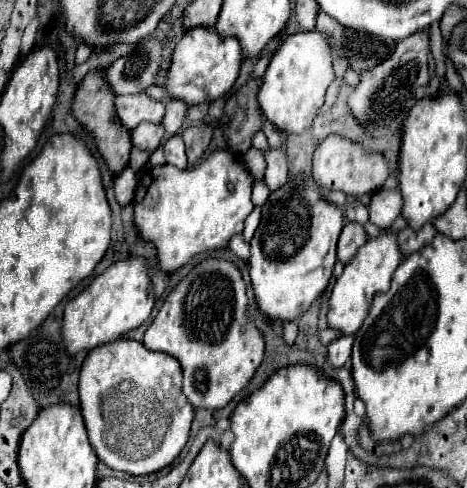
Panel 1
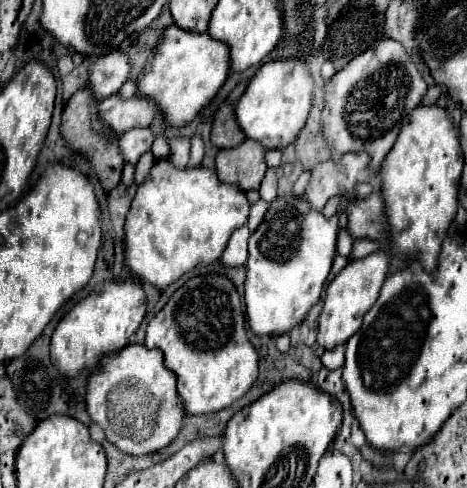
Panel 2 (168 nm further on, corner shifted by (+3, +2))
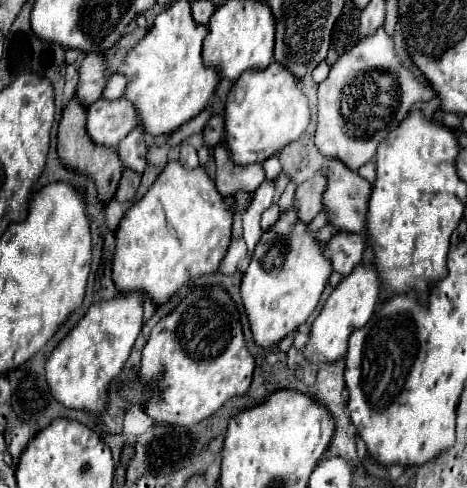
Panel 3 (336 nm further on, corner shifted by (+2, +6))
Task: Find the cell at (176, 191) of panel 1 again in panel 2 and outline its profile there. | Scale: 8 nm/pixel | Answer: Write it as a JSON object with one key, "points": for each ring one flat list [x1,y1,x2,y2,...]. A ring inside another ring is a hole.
{"points":[[160,159,150,177,138,187,132,207,126,217,124,233,126,233,126,249,124,249,124,265,126,269,140,281,154,285,156,289,164,289,170,283,178,281,186,271,198,265,210,265,220,259,222,251,234,229,242,227,248,221,250,203,246,193,234,189,234,185,224,185,218,181,214,169,176,169,168,159]]}

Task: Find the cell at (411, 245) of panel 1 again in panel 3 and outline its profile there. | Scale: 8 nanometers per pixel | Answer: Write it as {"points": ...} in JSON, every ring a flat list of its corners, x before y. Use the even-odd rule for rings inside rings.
{"points":[[327,159,323,173,327,173,323,205,331,215,333,227,347,233,365,233,371,183,359,177,357,171,347,169,337,159]]}

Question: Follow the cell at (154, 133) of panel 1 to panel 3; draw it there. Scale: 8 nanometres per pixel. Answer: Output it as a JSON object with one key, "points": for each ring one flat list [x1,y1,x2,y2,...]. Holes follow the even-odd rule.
{"points":[[135,127,119,145,117,145,117,153,123,161,125,167,133,169,135,173,143,173,143,169,147,167,145,161,145,153,147,153,147,143,145,143,145,133,141,127]]}

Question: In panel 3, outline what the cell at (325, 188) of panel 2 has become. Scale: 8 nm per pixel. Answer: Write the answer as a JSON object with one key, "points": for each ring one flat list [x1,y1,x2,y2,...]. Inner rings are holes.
{"points":[[321,171,315,173,311,181,297,187,295,207,297,207,297,215,303,223,313,221,313,217,321,211,325,189,327,189,327,177]]}

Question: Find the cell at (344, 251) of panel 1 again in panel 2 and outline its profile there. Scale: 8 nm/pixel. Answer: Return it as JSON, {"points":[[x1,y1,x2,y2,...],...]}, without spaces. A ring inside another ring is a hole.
{"points":[[340,229,338,231,338,253,342,255,342,257,348,257,348,253,352,251,352,243,354,243,354,239,348,235,348,229]]}

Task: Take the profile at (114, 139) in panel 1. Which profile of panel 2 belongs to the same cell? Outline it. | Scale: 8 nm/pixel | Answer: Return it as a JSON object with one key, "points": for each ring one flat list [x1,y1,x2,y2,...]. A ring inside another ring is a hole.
{"points":[[88,87,76,91,70,97,70,101,66,103,64,113,62,113,60,133,62,133,64,141,74,151,82,153,92,163,92,167,96,169,96,175,98,175,104,191,112,191,112,189,116,189,120,185,124,159,122,159,122,153,118,149,118,135,114,131,110,131,104,123,100,123,100,119,98,119,98,101,94,99,94,95,92,95,92,91]]}

